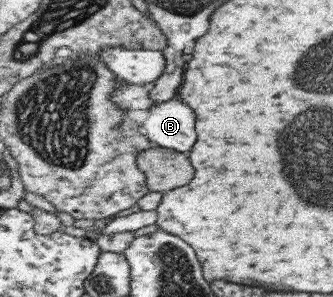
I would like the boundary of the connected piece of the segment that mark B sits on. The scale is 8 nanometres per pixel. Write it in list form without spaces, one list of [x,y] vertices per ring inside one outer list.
[[[178,97],[150,108],[142,127],[155,145],[184,153],[190,151],[198,139],[196,113],[176,99]]]

